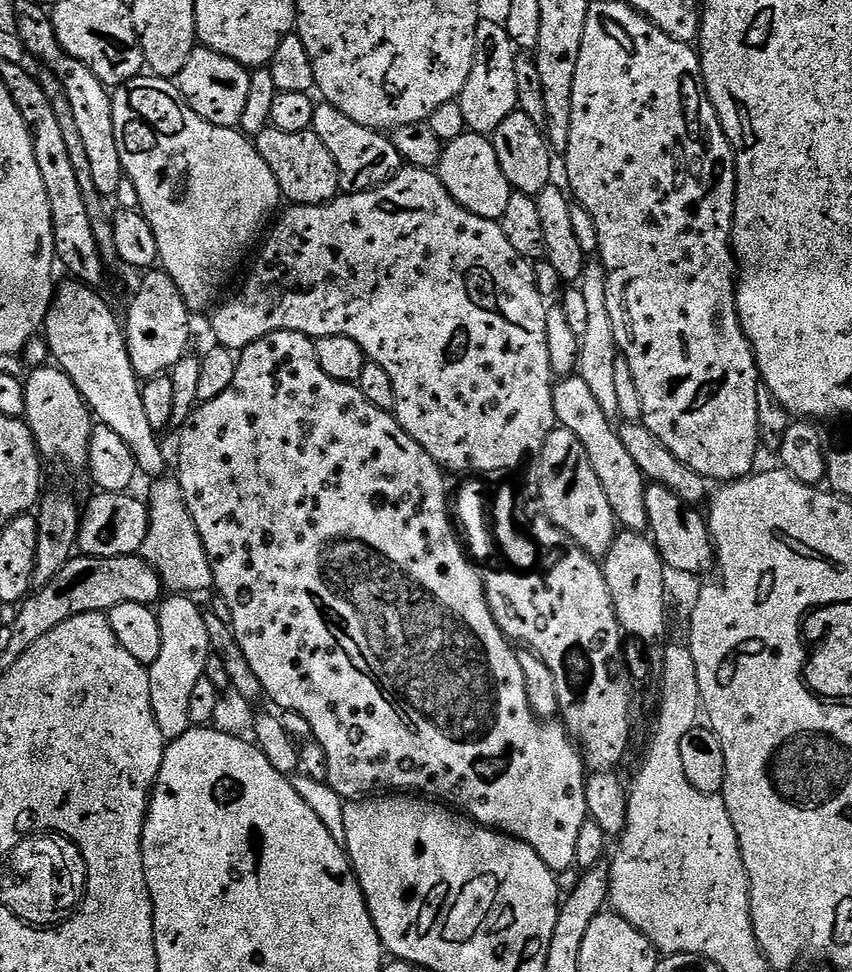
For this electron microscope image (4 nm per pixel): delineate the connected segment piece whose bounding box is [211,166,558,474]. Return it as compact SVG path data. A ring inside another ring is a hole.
M401 167L400 171L388 180L385 184L379 184L377 188L371 188L369 192L350 192L347 194L337 195L335 200L328 201L327 204L297 204L287 209L289 212L281 218L277 219L271 225L272 233L263 241L262 247L259 249L260 257L256 260L256 265L252 268L252 273L248 276L248 281L244 284L244 289L237 296L232 296L224 305L221 303L219 307L211 313L212 316L212 332L216 335L215 343L222 348L231 348L233 350L242 350L246 346L250 346L254 342L258 342L258 338L266 338L275 332L301 332L303 336L311 336L319 338L321 336L345 336L346 338L354 338L354 342L358 342L358 346L362 346L365 357L371 363L382 366L382 370L386 370L386 374L390 374L390 382L394 382L394 394L396 395L396 407L394 415L396 421L406 430L406 434L410 434L410 438L414 438L414 442L418 442L418 446L422 446L422 450L426 450L426 454L430 454L430 458L434 458L434 462L439 464L441 469L452 472L464 472L460 474L506 474L510 468L516 468L523 460L539 457L542 446L546 446L546 438L550 438L552 431L558 427L556 411L554 410L554 377L552 375L552 367L550 366L550 350L546 350L546 318L548 317L549 305L538 290L536 285L536 269L533 261L526 259L522 254L518 254L518 250L514 250L514 246L510 246L510 241L506 238L506 234L502 230L502 226L495 220L487 220L478 214L474 214L470 210L462 207L455 198L446 190L446 186L440 180L439 175L435 171L426 168L410 168Z

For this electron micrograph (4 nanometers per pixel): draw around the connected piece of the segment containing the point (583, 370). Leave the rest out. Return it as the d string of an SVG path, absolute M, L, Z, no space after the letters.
M593 262L585 267L583 277L578 284L586 298L586 334L580 337L578 375L582 378L582 382L586 382L586 386L590 386L591 392L594 393L594 399L598 402L598 406L602 406L604 413L616 418L620 416L614 375L618 349L614 338L614 326L610 323L610 310L606 306L607 281L608 273L604 271L603 264Z

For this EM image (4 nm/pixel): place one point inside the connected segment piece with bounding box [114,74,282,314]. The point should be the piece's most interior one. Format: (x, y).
(205, 191)

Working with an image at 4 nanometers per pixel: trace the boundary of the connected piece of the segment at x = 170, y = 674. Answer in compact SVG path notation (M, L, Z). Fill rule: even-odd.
M172 594L161 599L158 604L156 617L158 626L162 626L162 650L152 664L147 665L150 678L150 706L154 710L154 722L158 722L158 730L162 730L165 741L171 742L182 738L189 728L193 727L190 720L189 703L194 686L204 678L207 658L212 652L210 634L206 634L205 609L195 604L193 597L188 594Z

